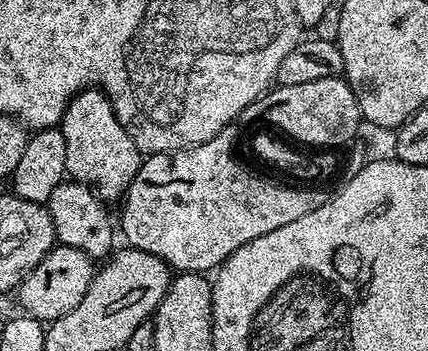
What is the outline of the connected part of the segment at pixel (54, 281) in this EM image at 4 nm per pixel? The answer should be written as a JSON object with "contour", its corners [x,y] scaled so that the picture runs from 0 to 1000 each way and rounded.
{"contour":[[[131,695],[126,709],[68,772],[54,809],[40,826],[44,858],[54,866],[51,889],[84,915],[117,920],[143,909],[143,897],[161,897],[189,852],[199,852],[199,829],[208,829],[208,806],[227,775],[224,746],[199,715],[180,715],[180,704]]]}

